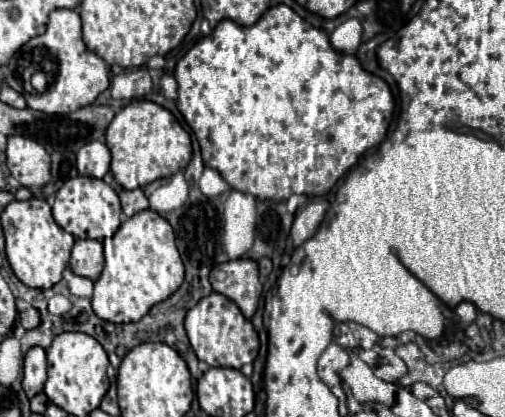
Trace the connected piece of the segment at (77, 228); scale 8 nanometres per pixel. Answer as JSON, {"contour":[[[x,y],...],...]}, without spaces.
{"contour":[[[74,177],[74,179],[66,181],[58,189],[54,205],[52,205],[52,213],[54,213],[56,223],[64,231],[74,235],[76,239],[96,239],[96,241],[102,241],[102,239],[110,237],[110,235],[114,235],[114,231],[118,229],[122,209],[120,209],[118,195],[102,179]]]}

